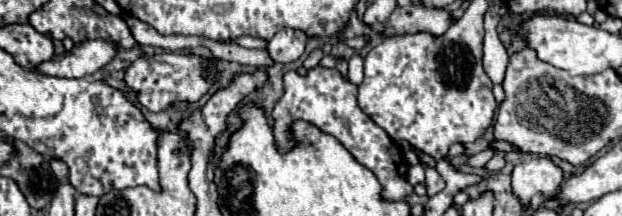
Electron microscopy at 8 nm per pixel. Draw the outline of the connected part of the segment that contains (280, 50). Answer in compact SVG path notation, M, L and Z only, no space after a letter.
M282 29L268 41L267 51L276 63L292 63L300 59L300 55L306 49L308 35L296 29Z

